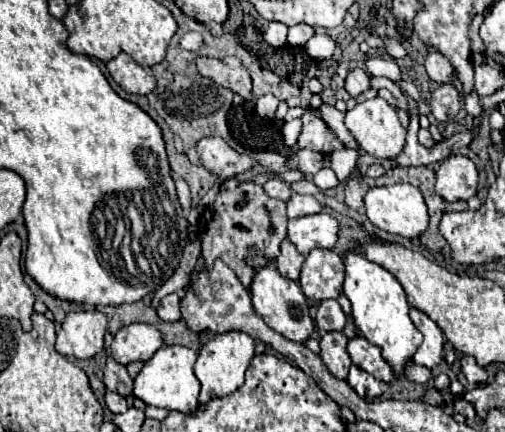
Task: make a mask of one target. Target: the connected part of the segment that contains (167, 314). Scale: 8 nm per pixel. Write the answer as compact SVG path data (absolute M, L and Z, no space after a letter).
M173 292L173 294L167 294L167 296L161 300L159 308L157 308L159 318L161 318L163 322L179 322L179 320L181 320L179 302L181 302L179 294L175 294L175 292Z

